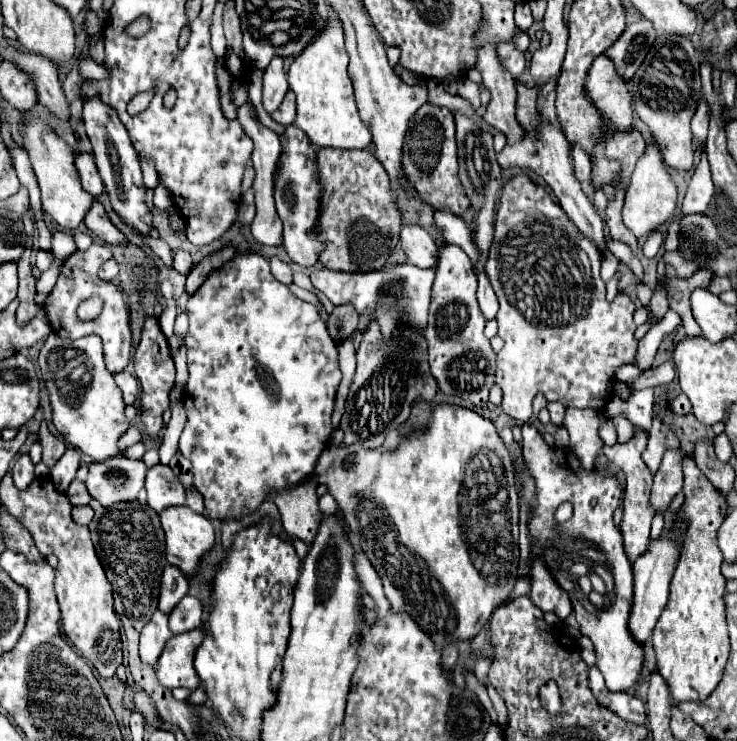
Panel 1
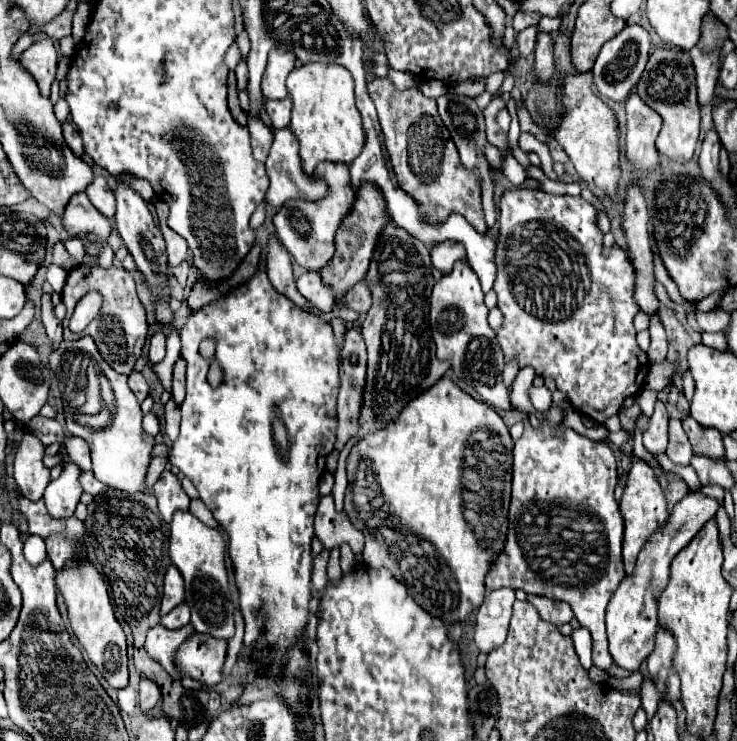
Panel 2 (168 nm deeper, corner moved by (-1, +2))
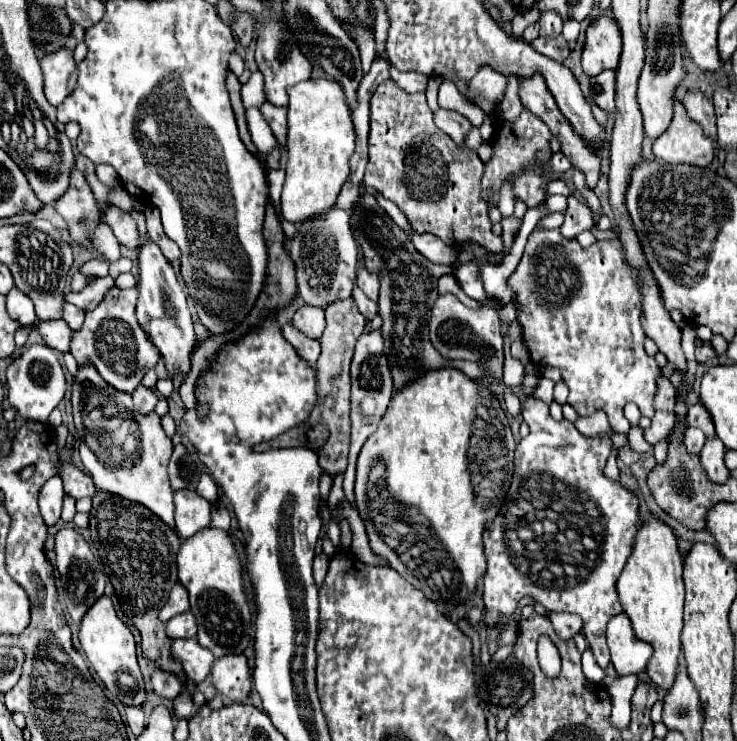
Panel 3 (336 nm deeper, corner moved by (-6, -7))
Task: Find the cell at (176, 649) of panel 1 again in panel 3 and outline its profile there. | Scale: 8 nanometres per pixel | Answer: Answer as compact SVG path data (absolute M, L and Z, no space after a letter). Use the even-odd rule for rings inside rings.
M225 655L217 659L211 677L217 693L231 701L245 701L251 693L251 673L245 655Z

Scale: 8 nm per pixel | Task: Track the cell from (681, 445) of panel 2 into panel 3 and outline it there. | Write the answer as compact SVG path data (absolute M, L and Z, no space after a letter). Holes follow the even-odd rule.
M687 427L685 431L685 447L689 453L699 453L705 443L705 433L695 427Z

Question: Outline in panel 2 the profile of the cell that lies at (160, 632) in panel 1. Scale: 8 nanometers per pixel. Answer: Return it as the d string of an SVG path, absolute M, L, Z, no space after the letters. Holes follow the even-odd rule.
M156 624L154 628L148 630L148 636L146 636L146 652L150 654L152 660L156 660L170 676L174 678L180 678L180 674L176 672L172 660L174 660L174 652L176 648L194 632L192 626L186 626L186 628L178 628L178 630L168 630L166 626L162 624Z

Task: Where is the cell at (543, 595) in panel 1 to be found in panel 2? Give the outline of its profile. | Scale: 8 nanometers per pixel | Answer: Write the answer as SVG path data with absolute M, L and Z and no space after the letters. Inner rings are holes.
M530 594L526 600L538 610L538 614L540 614L546 622L550 622L550 624L554 624L554 626L564 624L564 622L570 622L570 618L574 616L574 614L570 612L570 604L566 604L566 602L550 600L550 598L546 598L546 596L534 596L534 594Z

